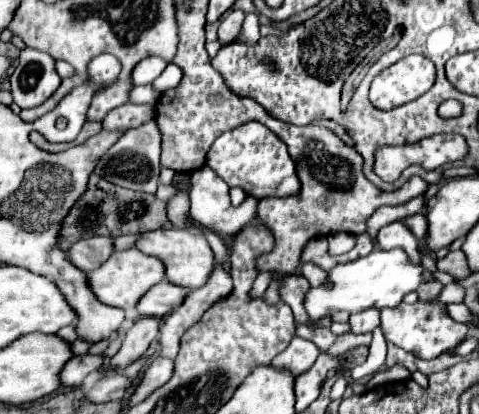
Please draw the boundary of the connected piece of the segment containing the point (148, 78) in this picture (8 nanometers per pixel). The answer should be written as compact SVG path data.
M150 55L146 59L142 59L134 71L132 71L132 79L134 79L134 85L148 85L152 83L164 69L166 69L166 59L158 57L158 55Z

